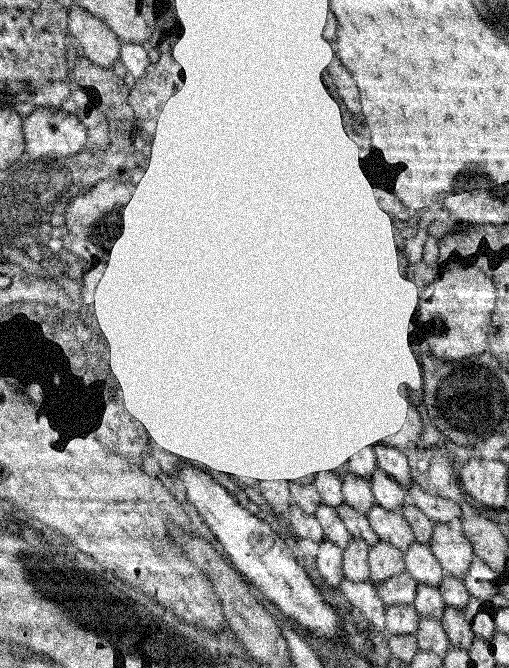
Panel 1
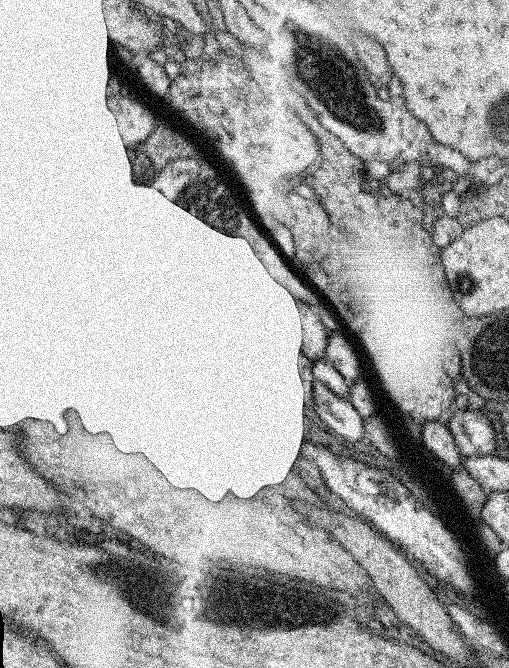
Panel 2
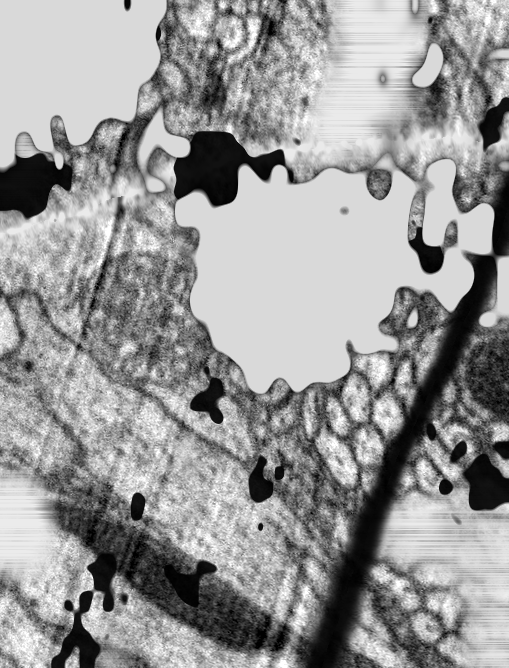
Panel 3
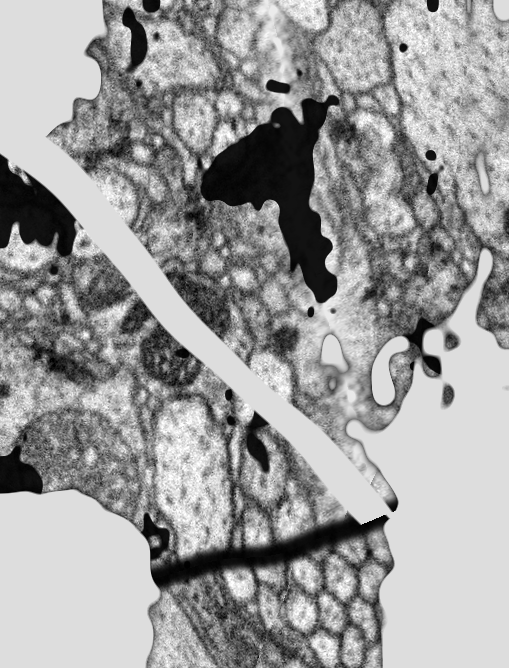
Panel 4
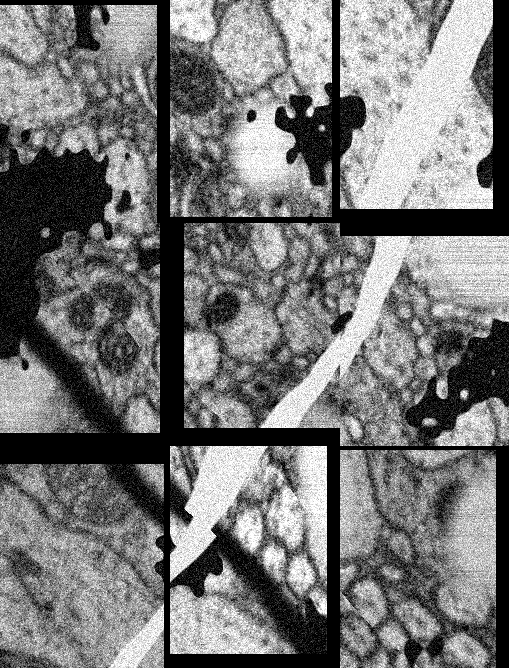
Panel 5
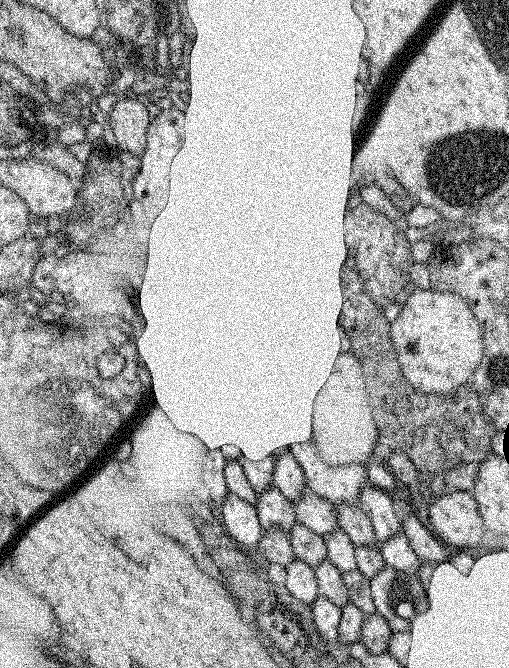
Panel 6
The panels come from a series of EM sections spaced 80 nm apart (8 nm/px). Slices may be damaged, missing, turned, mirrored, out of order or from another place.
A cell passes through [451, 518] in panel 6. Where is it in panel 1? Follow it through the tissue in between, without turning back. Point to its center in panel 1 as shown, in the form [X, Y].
[486, 480]

